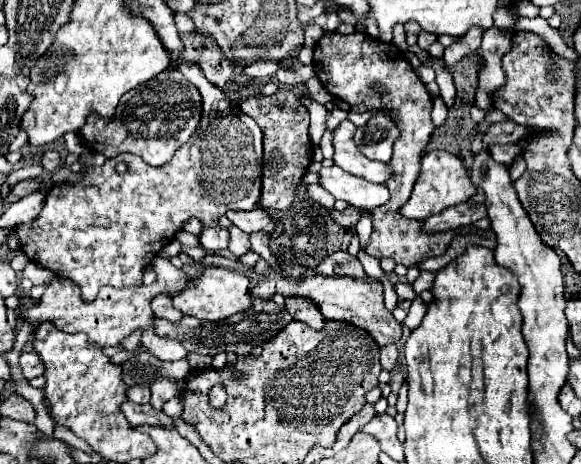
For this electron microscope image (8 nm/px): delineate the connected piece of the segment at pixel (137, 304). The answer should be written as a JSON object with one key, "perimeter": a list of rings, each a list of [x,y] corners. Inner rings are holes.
{"perimeter":[[[156,257],[152,261],[152,267],[158,273],[156,283],[152,283],[148,287],[140,285],[140,287],[128,287],[128,289],[104,287],[98,293],[96,301],[92,301],[92,303],[84,303],[82,301],[80,287],[76,287],[76,283],[72,283],[68,279],[54,279],[46,287],[46,293],[40,299],[40,303],[26,311],[24,321],[28,321],[34,327],[38,327],[44,321],[50,321],[50,323],[54,323],[64,333],[86,333],[88,341],[92,345],[100,345],[100,347],[108,347],[108,345],[114,347],[126,335],[130,335],[132,331],[136,331],[140,327],[144,331],[144,339],[142,339],[144,349],[150,355],[154,355],[160,361],[180,361],[180,359],[186,359],[188,351],[184,349],[182,343],[178,343],[174,339],[162,339],[162,337],[152,333],[152,319],[154,319],[154,315],[152,315],[152,309],[150,309],[150,301],[160,294],[169,294],[171,297],[174,297],[174,295],[180,292],[180,289],[184,289],[188,285],[188,277],[180,269],[176,269],[168,259],[162,259],[162,257]]]}

